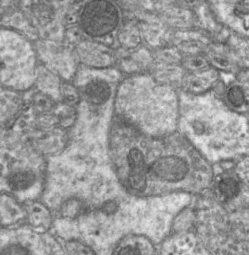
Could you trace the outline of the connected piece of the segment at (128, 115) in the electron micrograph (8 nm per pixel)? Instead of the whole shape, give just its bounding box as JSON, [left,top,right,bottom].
[115,72,179,138]

